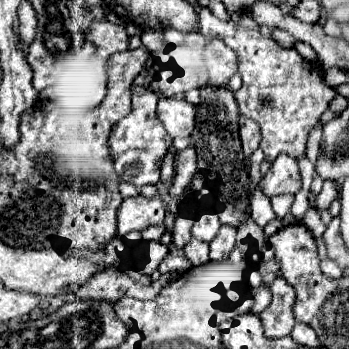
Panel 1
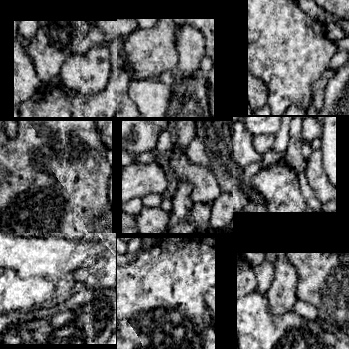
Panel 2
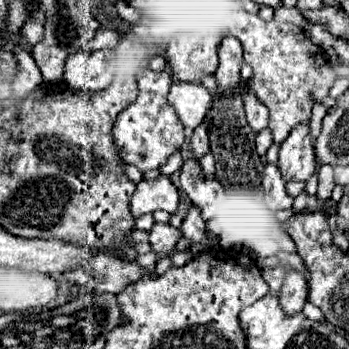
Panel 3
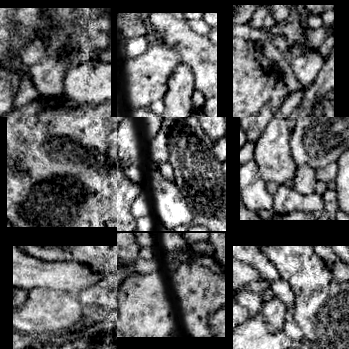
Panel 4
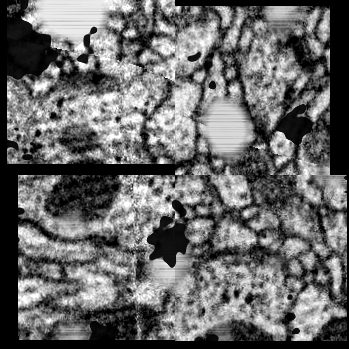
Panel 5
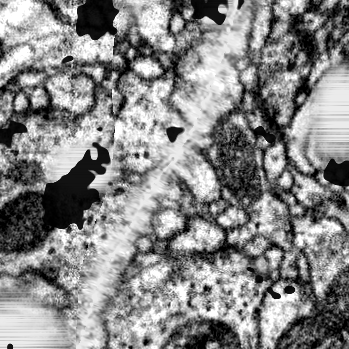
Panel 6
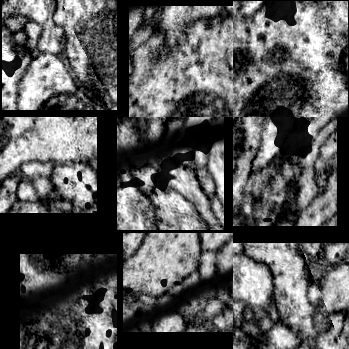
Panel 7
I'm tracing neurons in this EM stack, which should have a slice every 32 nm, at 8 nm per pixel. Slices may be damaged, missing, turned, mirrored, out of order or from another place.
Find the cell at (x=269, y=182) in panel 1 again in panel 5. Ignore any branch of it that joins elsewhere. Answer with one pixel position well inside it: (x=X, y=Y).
(x=282, y=146)

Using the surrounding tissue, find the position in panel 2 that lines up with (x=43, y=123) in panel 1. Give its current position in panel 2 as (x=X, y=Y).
(x=48, y=112)

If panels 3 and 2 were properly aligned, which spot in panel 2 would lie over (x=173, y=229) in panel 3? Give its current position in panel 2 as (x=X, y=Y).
(x=163, y=210)

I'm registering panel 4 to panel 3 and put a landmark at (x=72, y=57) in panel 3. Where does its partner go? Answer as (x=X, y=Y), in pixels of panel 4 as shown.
(x=74, y=72)

